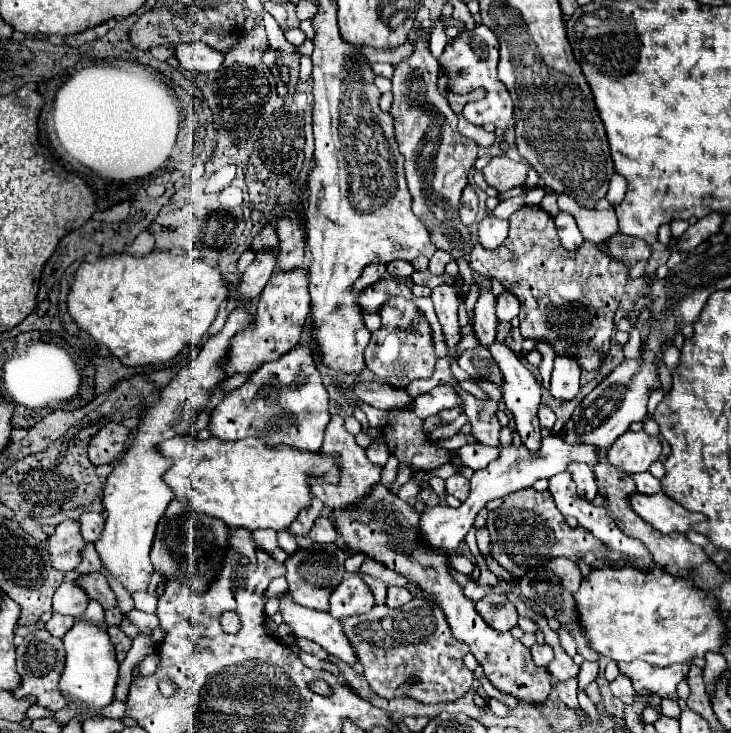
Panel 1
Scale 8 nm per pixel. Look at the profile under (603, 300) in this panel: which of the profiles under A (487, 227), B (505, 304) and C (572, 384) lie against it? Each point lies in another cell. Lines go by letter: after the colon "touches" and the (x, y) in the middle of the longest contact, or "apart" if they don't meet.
A: touches (502, 242)
B: touches (516, 297)
C: touches (572, 359)

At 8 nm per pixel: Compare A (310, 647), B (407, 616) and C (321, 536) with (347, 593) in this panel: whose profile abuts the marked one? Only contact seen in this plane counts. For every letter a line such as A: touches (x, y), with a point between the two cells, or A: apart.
A: apart
B: touches (358, 614)
C: apart

